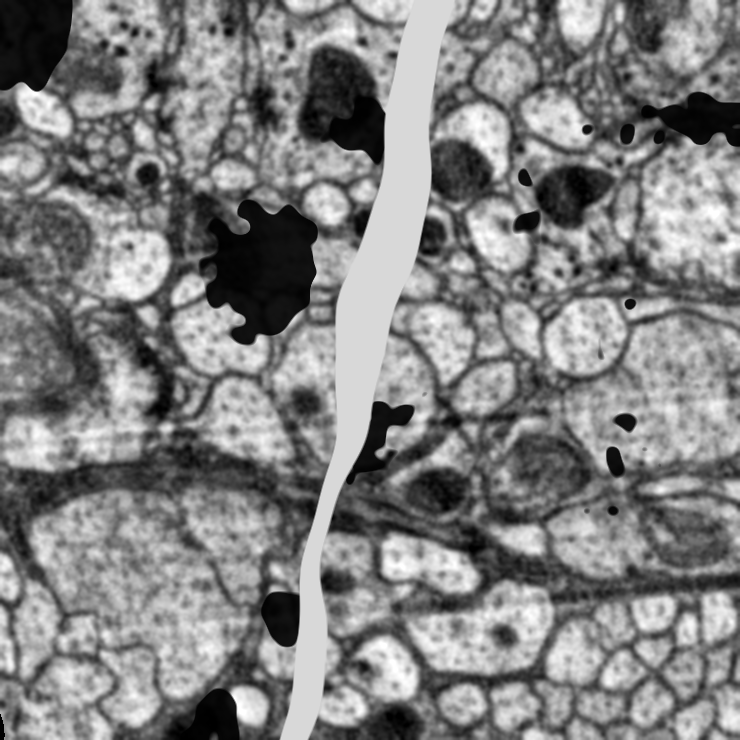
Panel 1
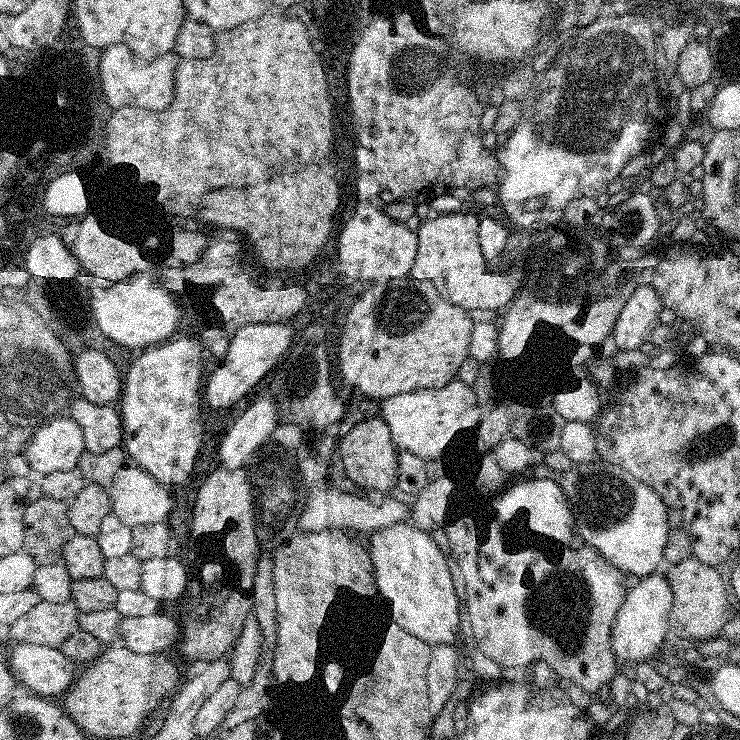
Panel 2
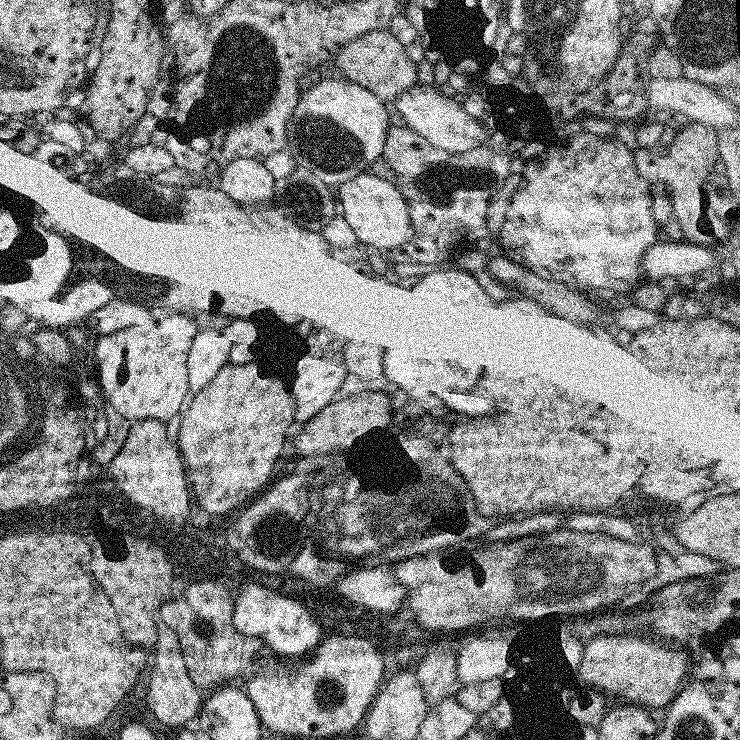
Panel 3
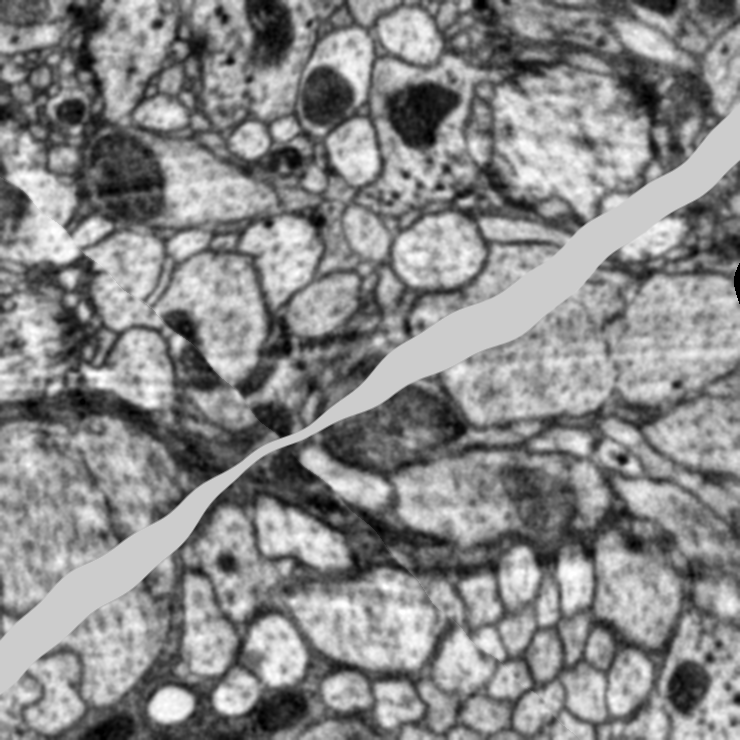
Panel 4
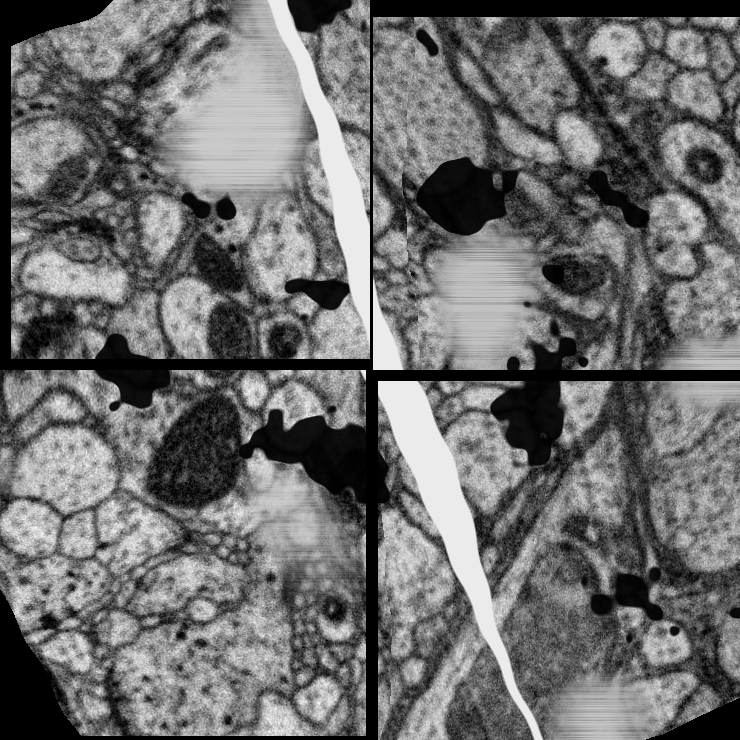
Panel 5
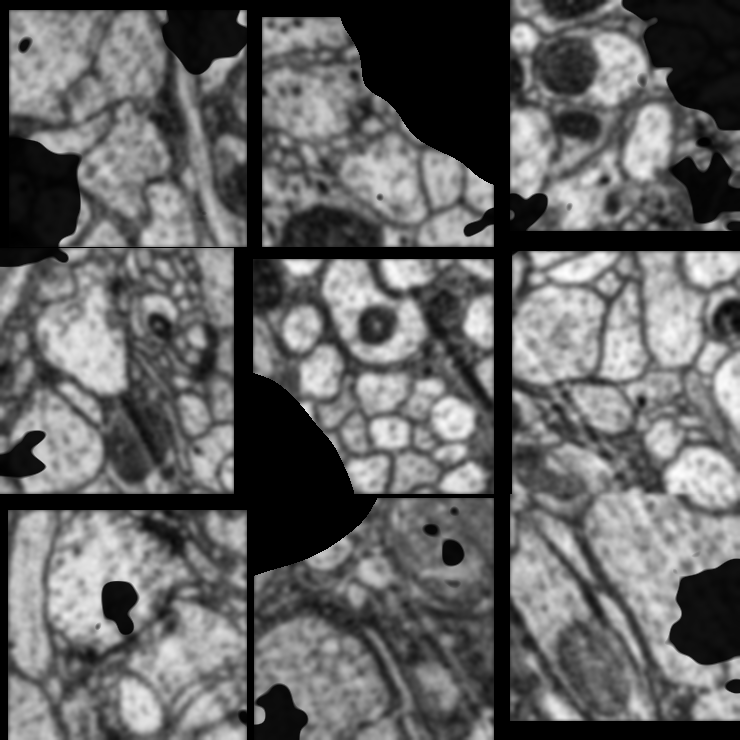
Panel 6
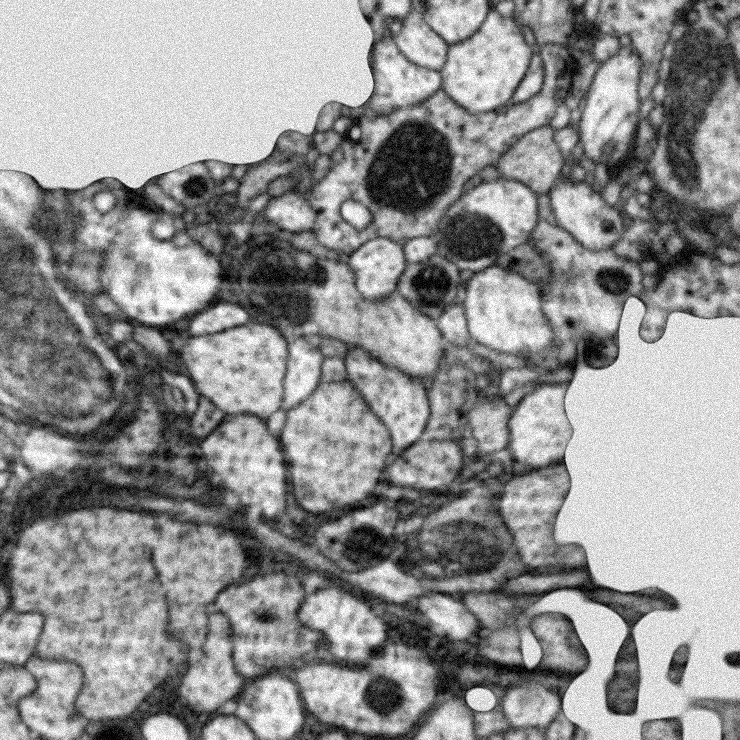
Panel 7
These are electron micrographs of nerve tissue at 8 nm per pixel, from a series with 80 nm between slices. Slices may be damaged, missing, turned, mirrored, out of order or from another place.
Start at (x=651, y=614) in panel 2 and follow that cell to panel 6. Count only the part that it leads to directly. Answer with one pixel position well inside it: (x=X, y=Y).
(x=649, y=147)

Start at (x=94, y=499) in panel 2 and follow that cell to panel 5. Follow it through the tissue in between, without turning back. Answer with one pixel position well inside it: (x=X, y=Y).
(x=724, y=60)

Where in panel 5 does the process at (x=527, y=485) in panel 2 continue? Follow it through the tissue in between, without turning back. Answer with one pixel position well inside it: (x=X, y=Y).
(x=282, y=256)

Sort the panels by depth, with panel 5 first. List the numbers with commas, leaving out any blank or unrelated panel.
5, 6, 7, 3, 1, 4, 2

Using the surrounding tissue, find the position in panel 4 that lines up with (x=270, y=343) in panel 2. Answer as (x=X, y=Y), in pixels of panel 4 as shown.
(x=267, y=510)

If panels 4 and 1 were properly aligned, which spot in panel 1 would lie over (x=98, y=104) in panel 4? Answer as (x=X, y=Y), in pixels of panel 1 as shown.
(x=174, y=164)

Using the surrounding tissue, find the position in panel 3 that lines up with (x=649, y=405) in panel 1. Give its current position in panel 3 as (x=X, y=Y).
(x=547, y=445)

